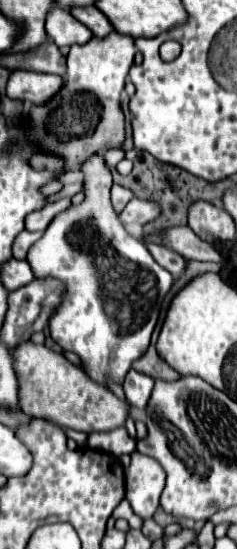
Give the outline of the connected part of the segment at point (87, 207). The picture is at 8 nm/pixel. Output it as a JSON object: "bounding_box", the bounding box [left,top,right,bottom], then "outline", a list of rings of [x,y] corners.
{"bounding_box":[26,157,174,385],"outline":[[[92,157],[80,169],[84,173],[86,199],[78,207],[70,207],[68,211],[56,215],[56,219],[48,225],[44,237],[30,247],[26,261],[32,265],[32,271],[38,279],[54,277],[66,285],[64,303],[58,307],[58,311],[48,323],[50,335],[64,351],[72,351],[82,359],[84,371],[90,375],[90,379],[100,385],[106,385],[106,375],[116,377],[116,381],[124,379],[132,361],[142,357],[148,349],[162,301],[168,295],[174,279],[164,267],[154,261],[146,245],[124,229],[118,215],[112,211],[112,173],[104,165],[102,157]]]}

